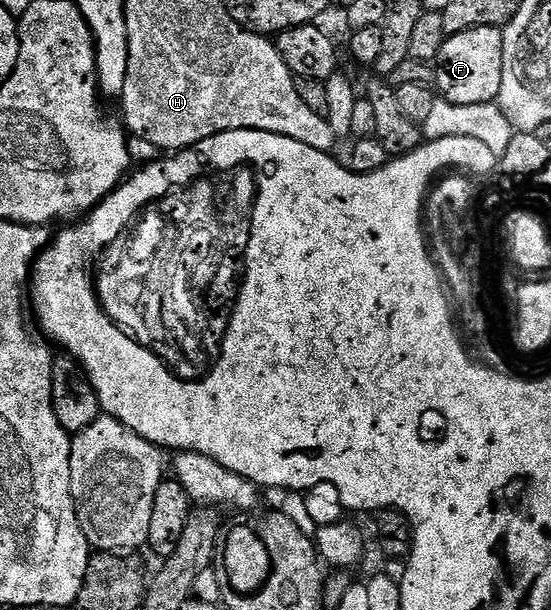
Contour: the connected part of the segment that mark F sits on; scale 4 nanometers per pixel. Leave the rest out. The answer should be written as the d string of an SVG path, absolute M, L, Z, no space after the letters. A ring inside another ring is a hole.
M482 26L474 30L466 30L462 34L448 36L442 50L436 55L434 67L436 71L435 91L455 106L479 106L482 103L491 104L499 101L500 91L504 89L506 71L506 37L501 29L490 26Z

